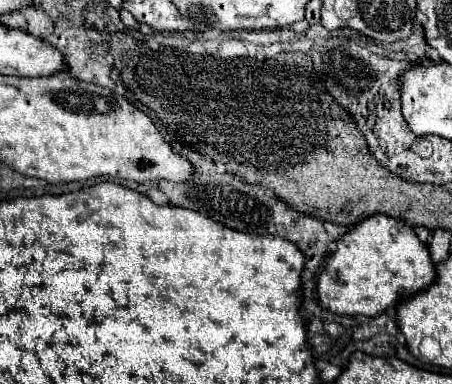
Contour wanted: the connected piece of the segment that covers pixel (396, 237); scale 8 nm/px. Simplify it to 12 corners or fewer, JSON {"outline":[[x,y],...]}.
{"outline":[[374,215],[318,275],[324,309],[374,317],[428,289],[412,225]]}

